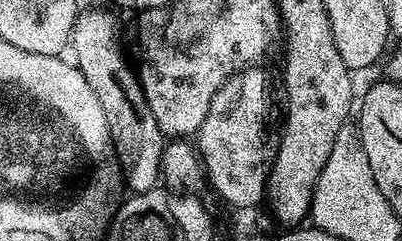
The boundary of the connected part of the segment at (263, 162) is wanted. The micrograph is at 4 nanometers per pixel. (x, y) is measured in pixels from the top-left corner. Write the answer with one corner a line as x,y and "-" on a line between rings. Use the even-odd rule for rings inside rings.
243,67
231,74
213,95
197,134
197,152
206,180
215,193
235,209
251,209
264,200
267,176
279,150
277,121
271,118
271,81
259,67

